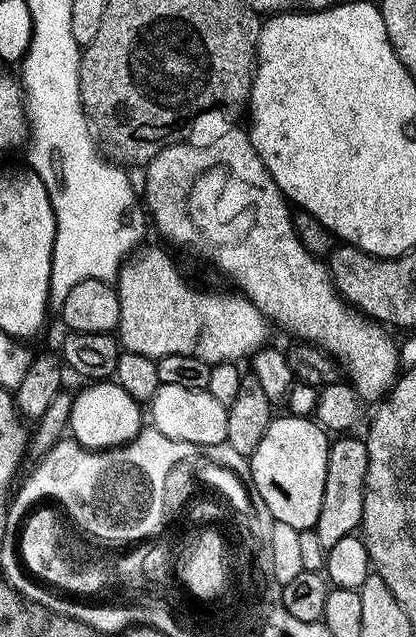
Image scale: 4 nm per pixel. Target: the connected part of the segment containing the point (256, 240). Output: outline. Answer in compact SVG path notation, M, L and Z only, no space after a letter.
M244 128L229 129L226 133L219 134L214 141L207 142L206 145L176 145L176 143L170 143L159 150L155 155L155 159L149 162L144 173L145 193L143 189L143 205L147 210L148 216L151 218L152 228L154 225L171 244L178 245L179 248L186 249L187 252L194 253L195 256L202 257L205 261L210 261L219 272L226 273L238 285L234 286L274 326L282 325L287 332L294 333L297 339L300 339L302 342L325 350L326 353L332 356L342 366L346 367L346 365L349 365L348 380L361 399L377 396L377 398L380 398L392 386L399 373L398 342L393 342L384 333L386 330L380 324L374 323L370 318L358 312L356 308L350 307L345 298L337 292L337 286L333 284L333 280L329 277L326 262L314 257L312 253L308 253L305 250L293 226L293 213L291 212L290 202L287 200L285 194L281 192L280 187L275 183L273 176L267 171L263 159L259 159L259 155L251 143L248 132Z

